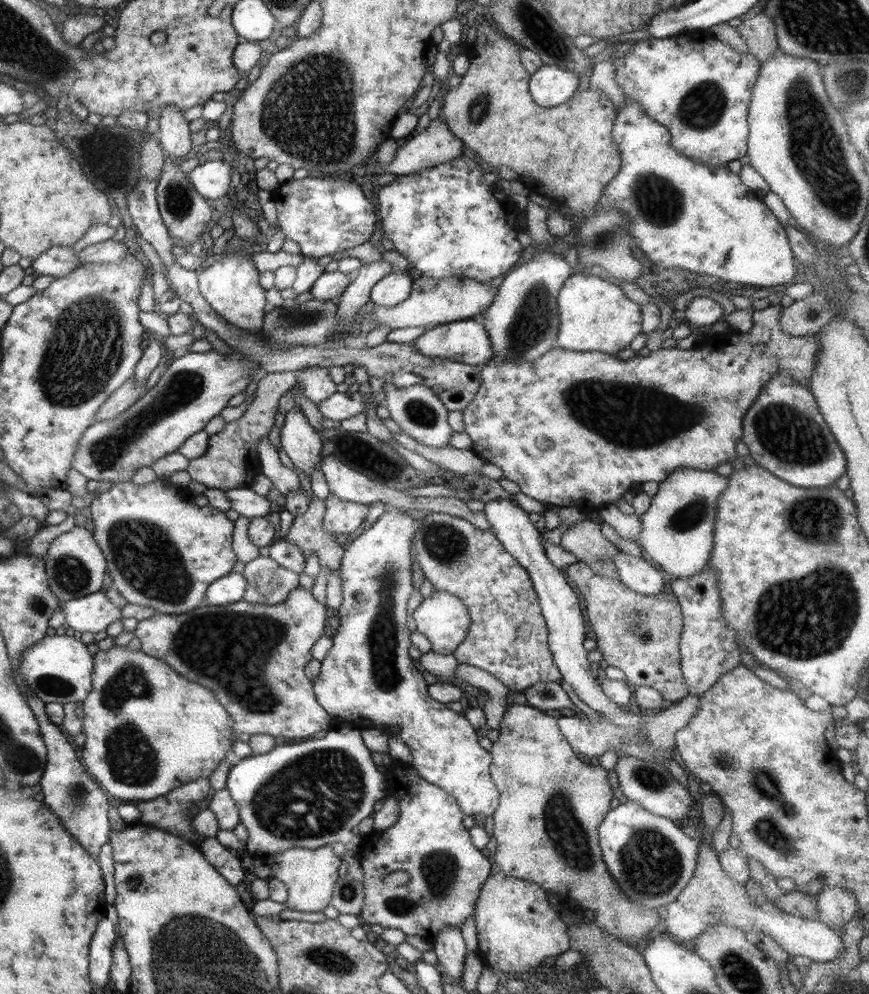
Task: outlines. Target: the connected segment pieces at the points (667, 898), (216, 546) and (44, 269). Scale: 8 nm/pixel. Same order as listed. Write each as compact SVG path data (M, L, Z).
M624 800L609 809L597 827L599 853L619 891L637 905L661 908L673 902L697 866L697 844L677 824Z
M155 479L149 484L135 485L131 481L123 481L113 483L103 494L94 494L89 510L91 511L91 521L93 522L93 540L97 543L97 547L102 553L106 561L106 569L111 577L113 587L129 604L139 604L139 606L147 606L153 608L157 613L161 614L183 614L197 606L204 600L205 590L207 586L213 583L213 580L222 578L231 573L231 569L236 562L235 554L232 549L232 533L234 525L231 520L226 518L226 514L212 508L211 506L195 506L189 500L190 492L177 485L172 485L166 479Z
M57 245L41 251L39 256L31 261L29 272L34 276L53 276L56 279L67 276L80 265L78 255L75 255L72 248Z

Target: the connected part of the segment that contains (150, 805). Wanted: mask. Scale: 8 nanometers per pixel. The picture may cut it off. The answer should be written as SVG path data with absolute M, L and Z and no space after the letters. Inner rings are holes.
M197 778L154 800L137 802L139 818L135 823L161 829L199 846L204 838L199 838L191 828L190 820L194 815L190 809L207 798L209 785L208 778Z

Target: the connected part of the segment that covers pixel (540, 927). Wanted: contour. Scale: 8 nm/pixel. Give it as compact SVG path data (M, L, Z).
M501 871L489 875L479 891L474 914L477 924L477 955L483 959L486 965L504 973L512 972L515 973L515 976L531 975L533 969L541 965L545 958L557 956L569 949L566 925L559 919L559 912L549 905L545 891L533 882L511 878Z

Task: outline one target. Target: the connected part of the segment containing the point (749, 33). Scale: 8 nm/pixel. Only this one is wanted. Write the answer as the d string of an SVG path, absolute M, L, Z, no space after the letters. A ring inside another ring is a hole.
M759 12L736 27L737 33L747 45L748 53L755 56L759 63L779 50L776 44L775 26L772 23L773 20L769 16Z

